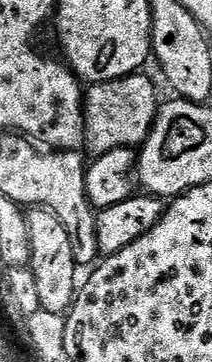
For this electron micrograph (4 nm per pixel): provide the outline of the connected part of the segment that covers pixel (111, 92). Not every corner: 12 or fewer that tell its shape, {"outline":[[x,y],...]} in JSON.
{"outline":[[145,73],[84,94],[91,155],[137,147],[160,97]]}

